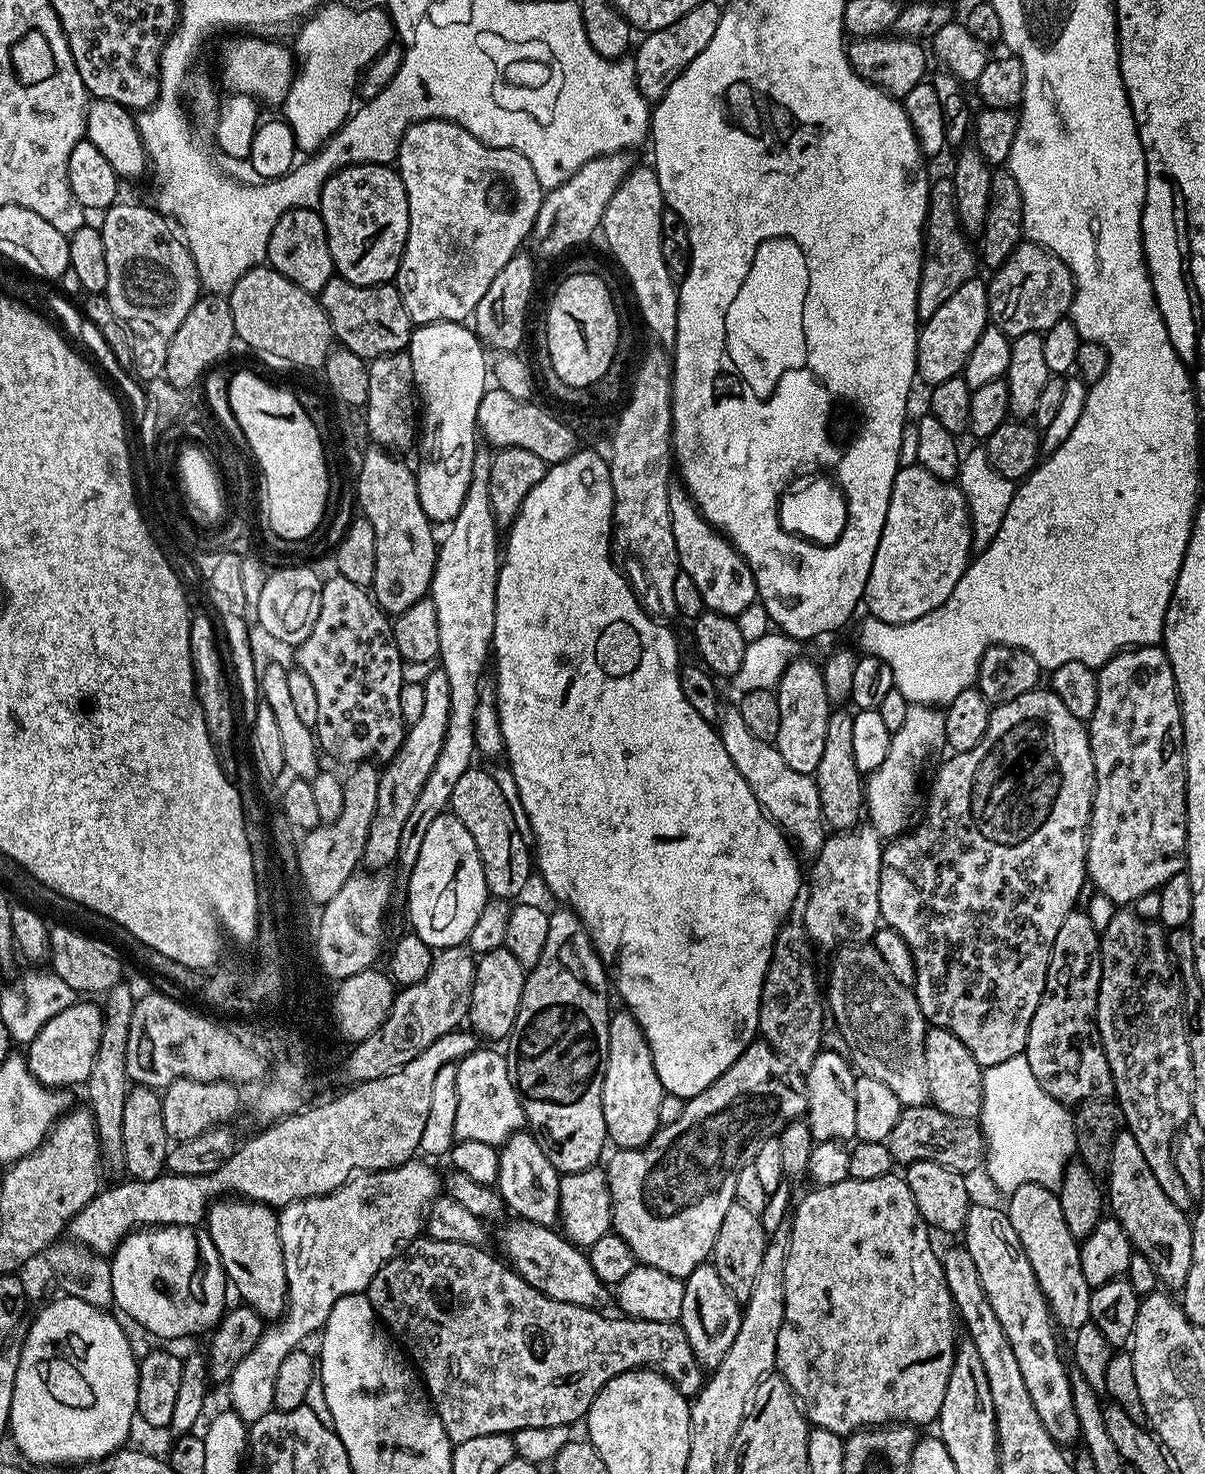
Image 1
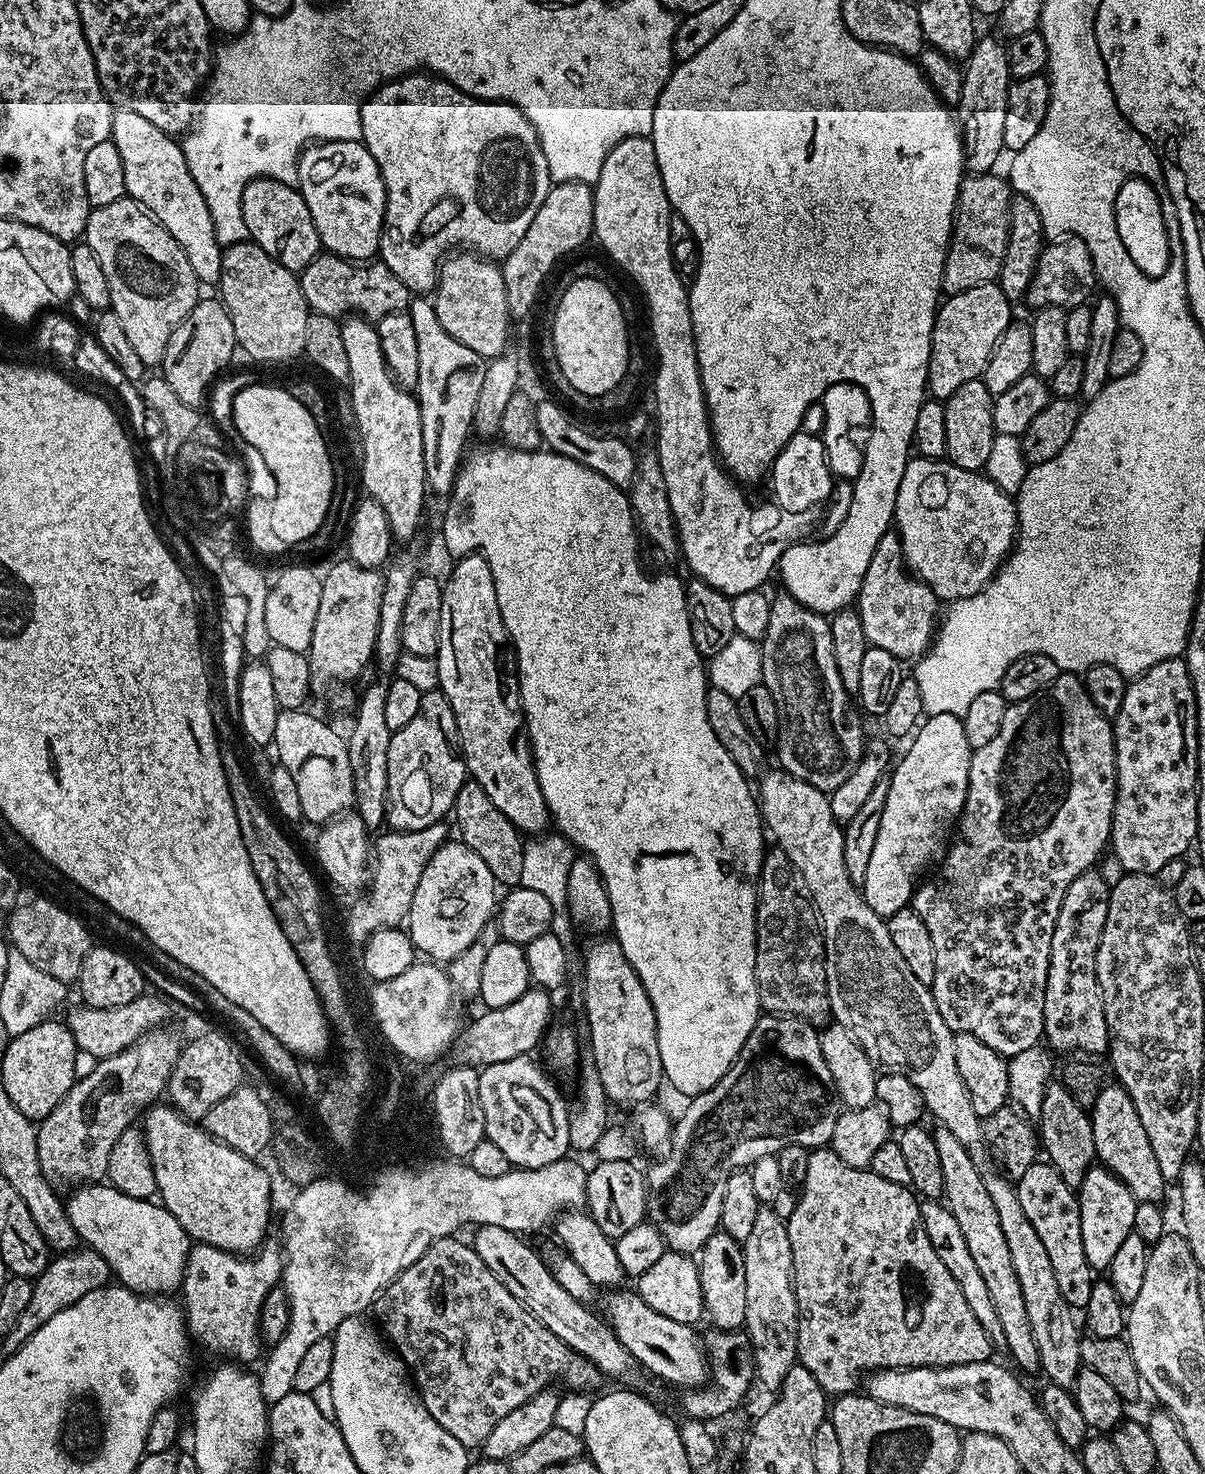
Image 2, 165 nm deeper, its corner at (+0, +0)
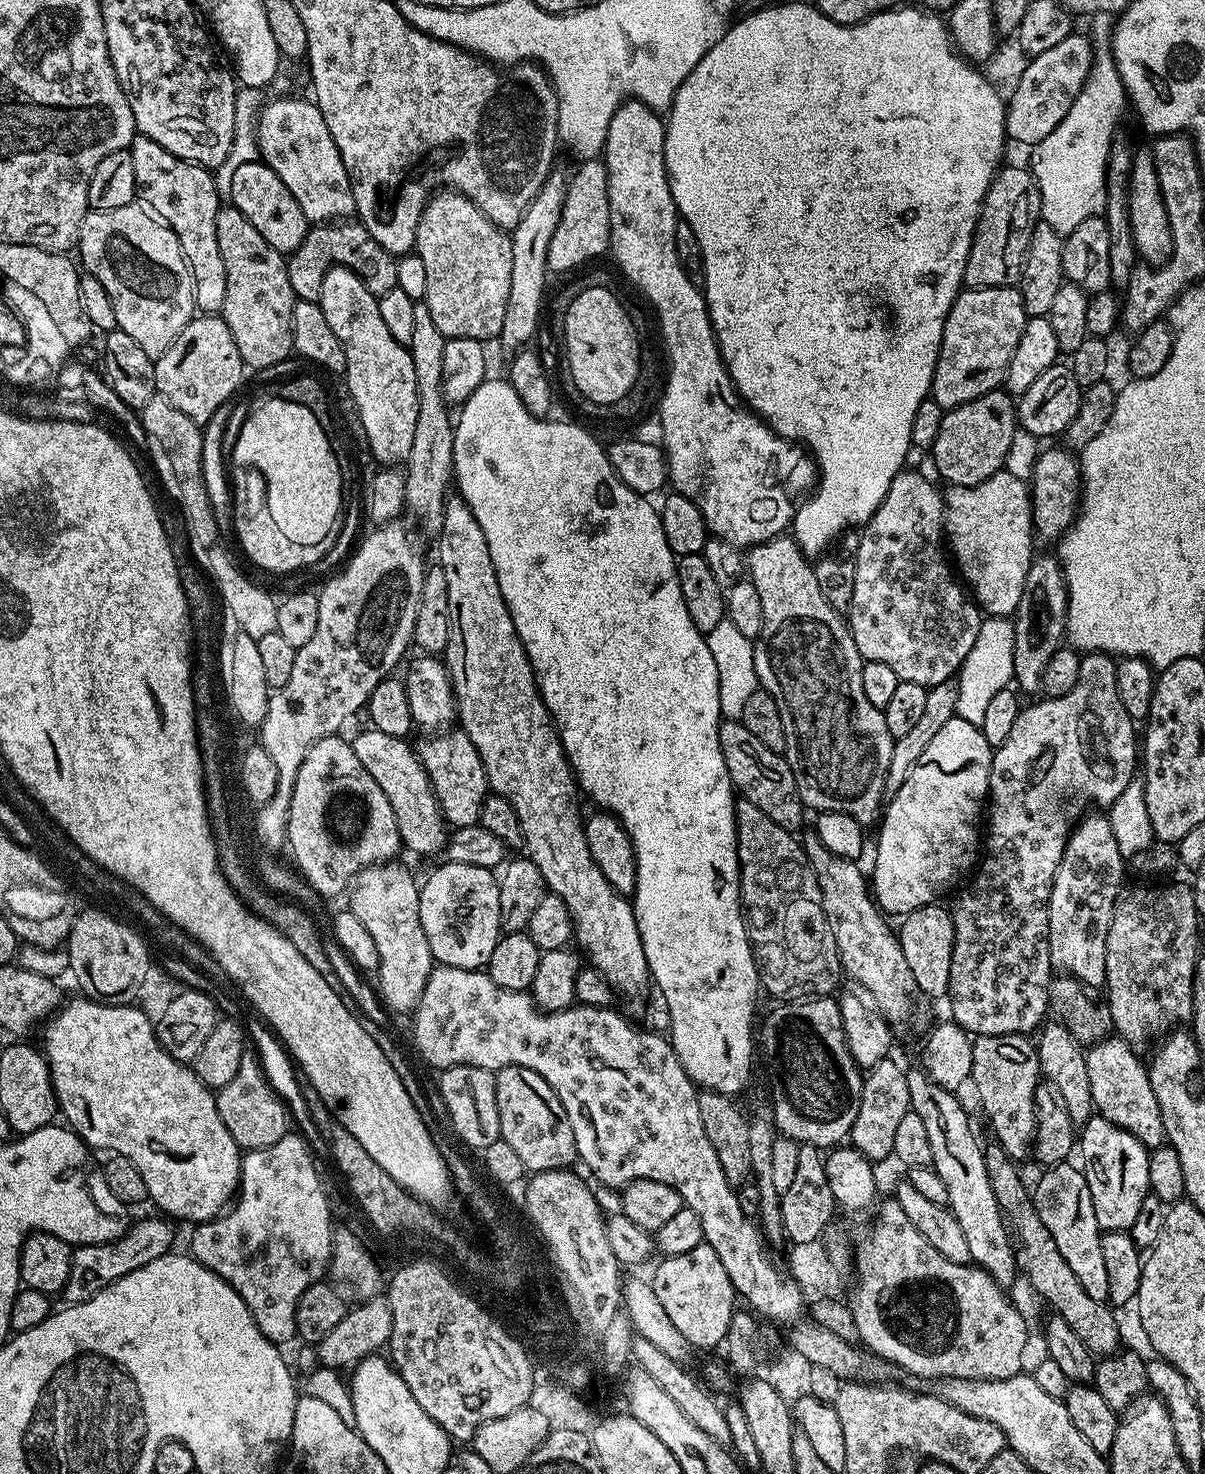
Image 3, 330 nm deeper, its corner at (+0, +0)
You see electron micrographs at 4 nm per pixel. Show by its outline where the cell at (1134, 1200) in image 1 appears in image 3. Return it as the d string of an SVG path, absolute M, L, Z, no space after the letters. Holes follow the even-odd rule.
M1109 1035L1107 1040L1099 1040L1086 1052L1086 1070L1090 1074L1090 1094L1093 1109L1102 1118L1114 1122L1122 1130L1134 1134L1138 1142L1151 1150L1165 1143L1162 1126L1162 1110L1158 1110L1158 1098L1154 1086L1150 1086L1145 1061L1136 1057L1137 1049L1120 1039Z

